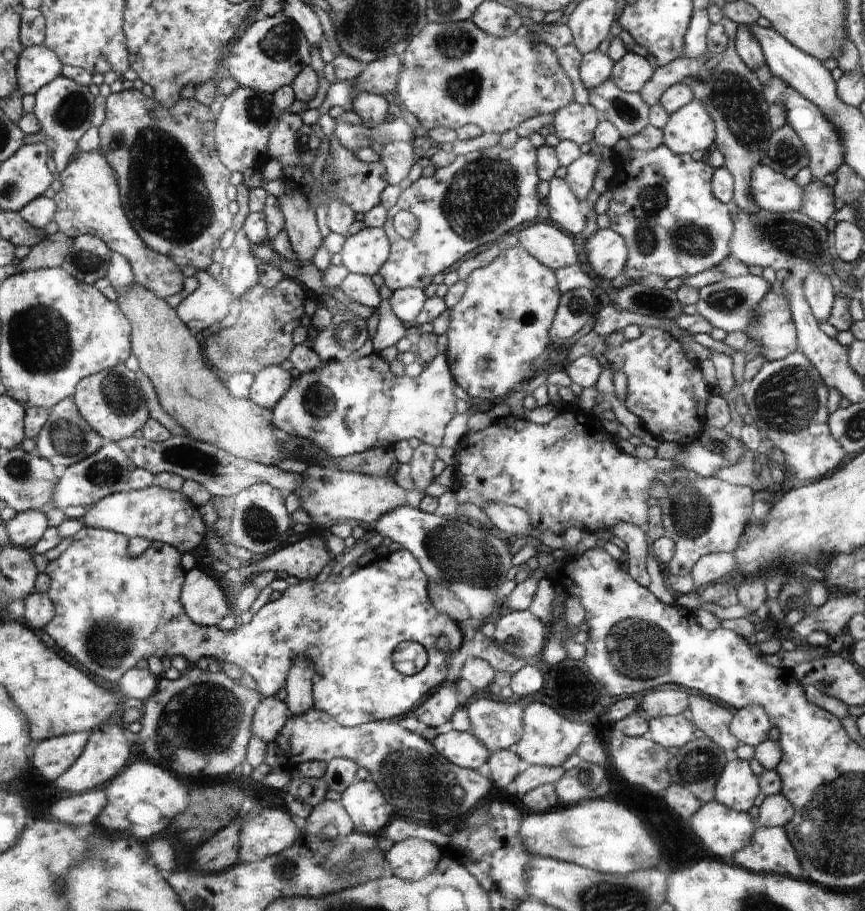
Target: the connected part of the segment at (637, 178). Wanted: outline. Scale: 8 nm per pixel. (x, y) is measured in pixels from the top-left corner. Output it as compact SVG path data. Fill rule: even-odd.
M664 144L646 152L638 152L630 147L627 153L614 156L615 173L620 176L620 182L610 191L612 197L605 213L610 219L609 228L621 234L629 247L629 258L622 270L628 280L635 279L640 283L646 276L657 274L668 280L694 276L718 266L730 254L732 220L726 204L712 196L710 178L714 170L704 161L694 162L691 155L674 154Z

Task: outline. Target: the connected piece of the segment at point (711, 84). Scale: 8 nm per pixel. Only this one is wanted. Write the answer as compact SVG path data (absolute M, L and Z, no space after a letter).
M726 16L722 17L720 24L724 26L724 31L728 36L727 49L720 57L720 62L711 70L703 68L694 76L689 74L686 80L682 80L682 84L686 84L692 90L694 99L704 104L706 112L714 121L716 136L713 148L722 153L724 165L733 175L733 200L739 210L750 214L756 209L756 204L750 196L750 172L756 164L760 164L760 158L767 154L769 138L773 133L768 118L769 104L764 98L763 85L755 72L742 62L734 46L738 24Z

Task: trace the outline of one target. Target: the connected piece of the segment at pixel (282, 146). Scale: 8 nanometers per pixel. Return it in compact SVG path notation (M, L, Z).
M284 112L269 138L268 157L278 160L284 168L302 164L298 162L300 150L294 150L296 148L294 140L296 140L300 126L302 126L302 120L298 113Z

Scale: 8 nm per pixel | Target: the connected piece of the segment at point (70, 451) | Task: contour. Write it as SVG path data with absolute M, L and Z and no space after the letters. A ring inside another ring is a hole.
M67 398L50 410L46 428L42 430L38 440L37 453L54 463L54 466L63 470L70 466L98 454L107 443L105 438L82 416L74 398Z

